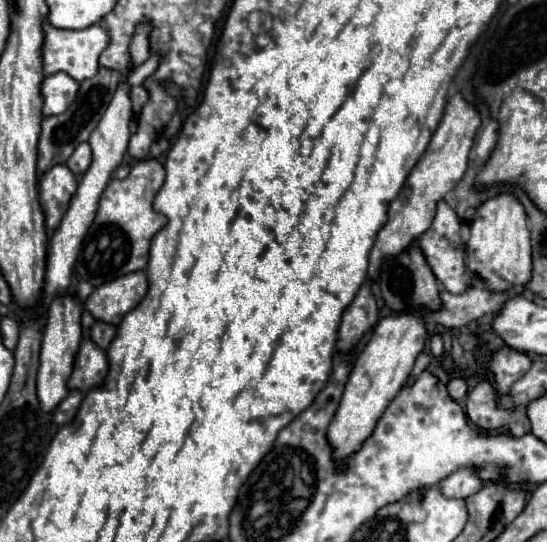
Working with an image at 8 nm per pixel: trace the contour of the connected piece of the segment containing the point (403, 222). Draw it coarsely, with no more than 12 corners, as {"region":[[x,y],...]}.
{"region":[[448,99],[424,157],[388,207],[378,265],[430,227],[468,167],[480,111]]}

